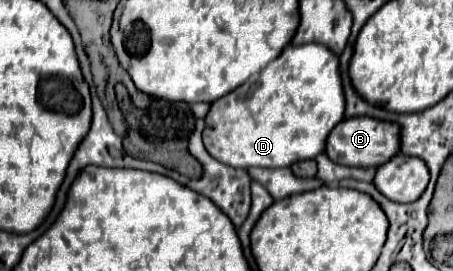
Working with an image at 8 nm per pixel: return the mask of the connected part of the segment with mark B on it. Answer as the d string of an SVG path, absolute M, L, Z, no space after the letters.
M351 117L343 119L333 127L325 141L325 155L339 165L349 167L379 167L399 153L399 127L395 123L379 121L373 117Z

